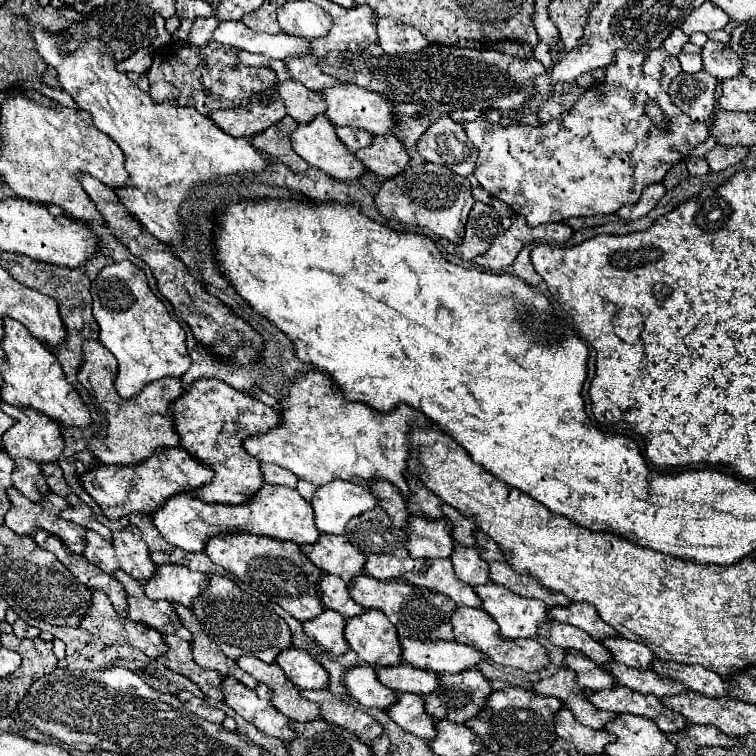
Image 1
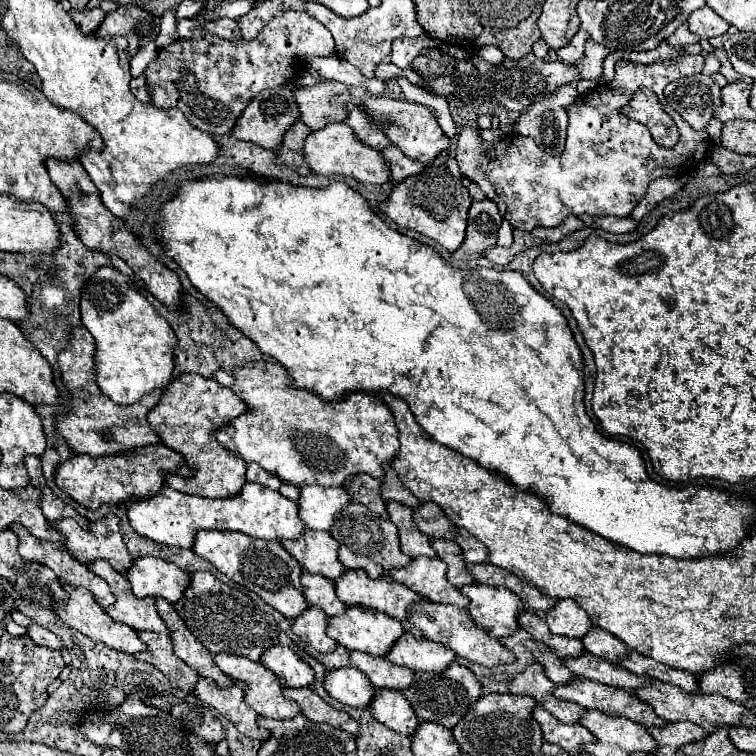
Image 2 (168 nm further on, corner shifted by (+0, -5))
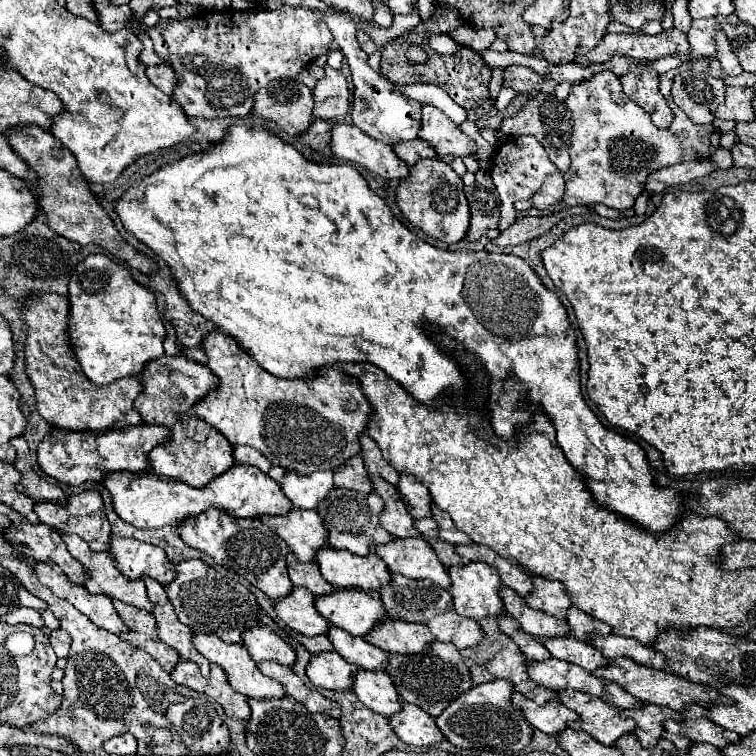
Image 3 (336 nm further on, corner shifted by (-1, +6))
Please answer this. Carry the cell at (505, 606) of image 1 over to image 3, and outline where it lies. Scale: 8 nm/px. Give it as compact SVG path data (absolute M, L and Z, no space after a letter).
M473 561L467 565L451 565L447 569L451 577L451 597L453 607L461 617L481 619L481 617L495 617L501 613L501 597L497 591L501 581L497 571L481 561Z

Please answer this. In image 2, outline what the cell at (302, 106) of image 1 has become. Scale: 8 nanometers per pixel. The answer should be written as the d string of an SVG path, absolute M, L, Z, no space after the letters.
M340 82L298 88L294 92L294 98L302 122L312 130L320 130L330 122L344 122L348 116L350 92L348 86Z

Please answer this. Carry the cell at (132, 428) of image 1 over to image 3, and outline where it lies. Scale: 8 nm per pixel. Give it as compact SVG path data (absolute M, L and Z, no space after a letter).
M31 293L25 301L25 311L21 315L23 323L27 325L27 339L25 339L25 371L35 389L35 405L37 413L51 425L69 429L69 431L103 431L103 429L123 429L129 425L139 425L141 417L133 409L133 401L141 393L143 385L137 379L117 379L105 387L93 385L83 373L81 367L73 361L69 341L67 341L67 319L69 319L69 301L67 297L53 295L53 293Z

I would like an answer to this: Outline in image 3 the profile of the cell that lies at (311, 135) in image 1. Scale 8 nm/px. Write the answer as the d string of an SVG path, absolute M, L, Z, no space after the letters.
M335 123L333 125L331 151L333 151L335 157L357 163L357 165L365 167L367 171L373 171L373 173L381 175L383 179L405 179L405 177L409 177L409 165L395 155L391 145L385 145L385 143L361 133L355 125L347 125L347 123Z

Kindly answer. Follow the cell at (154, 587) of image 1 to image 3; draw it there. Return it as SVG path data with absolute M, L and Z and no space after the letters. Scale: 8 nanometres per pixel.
M113 535L109 541L109 555L115 559L117 569L129 579L149 575L161 585L167 585L175 577L173 563L167 559L161 547L151 543Z

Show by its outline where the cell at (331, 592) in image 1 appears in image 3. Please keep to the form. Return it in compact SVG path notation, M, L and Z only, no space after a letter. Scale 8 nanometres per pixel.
M291 551L287 553L287 571L289 571L289 577L293 581L293 585L303 585L307 587L315 597L319 595L329 595L333 591L333 585L329 585L323 577L321 577L321 571L317 569L317 563L315 561L309 561L309 563L301 563Z

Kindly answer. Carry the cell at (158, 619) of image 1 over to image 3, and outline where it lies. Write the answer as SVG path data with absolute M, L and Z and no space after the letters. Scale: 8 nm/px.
M61 533L69 553L85 567L87 581L85 587L89 593L103 593L107 597L115 597L123 603L135 605L139 609L151 611L151 601L145 591L145 583L141 579L127 579L121 575L121 571L115 569L113 559L109 553L97 553L91 551L89 545L77 535Z

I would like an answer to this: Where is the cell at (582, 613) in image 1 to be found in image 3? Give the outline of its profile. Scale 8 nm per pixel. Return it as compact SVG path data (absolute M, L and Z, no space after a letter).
M533 577L533 591L525 597L525 603L553 615L555 619L565 619L567 609L571 607L569 597L565 595L565 585L545 577Z

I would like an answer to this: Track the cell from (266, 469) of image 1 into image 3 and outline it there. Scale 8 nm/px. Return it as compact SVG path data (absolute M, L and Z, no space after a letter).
M233 445L233 457L237 463L245 463L245 465L255 465L261 471L269 471L271 463L253 447L245 447L245 445Z

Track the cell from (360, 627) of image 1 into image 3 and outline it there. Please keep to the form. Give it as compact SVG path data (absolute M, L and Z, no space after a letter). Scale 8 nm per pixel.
M335 589L329 595L317 597L315 609L327 619L329 625L361 637L387 615L379 593L363 589Z

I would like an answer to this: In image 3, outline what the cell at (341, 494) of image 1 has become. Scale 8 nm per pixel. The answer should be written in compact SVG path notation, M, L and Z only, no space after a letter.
M287 471L279 481L281 491L297 509L315 509L321 499L333 489L333 471L315 471L311 475L297 475Z

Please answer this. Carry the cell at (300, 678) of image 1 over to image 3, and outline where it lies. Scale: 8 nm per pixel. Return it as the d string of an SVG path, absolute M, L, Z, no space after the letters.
M253 627L243 633L243 647L253 661L277 661L281 665L295 663L295 651L269 627Z

